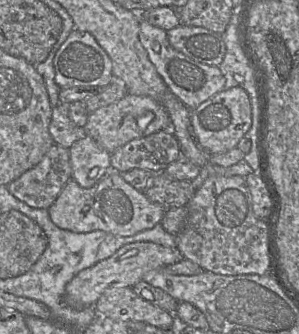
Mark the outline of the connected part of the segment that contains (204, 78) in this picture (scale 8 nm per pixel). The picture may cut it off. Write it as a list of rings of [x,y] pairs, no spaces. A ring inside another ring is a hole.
[[[141,16],[139,26],[139,39],[148,54],[149,60],[169,90],[185,106],[189,109],[195,109],[204,101],[224,90],[226,80],[218,66],[209,66],[194,61],[177,51],[169,43],[166,30],[153,26]]]

